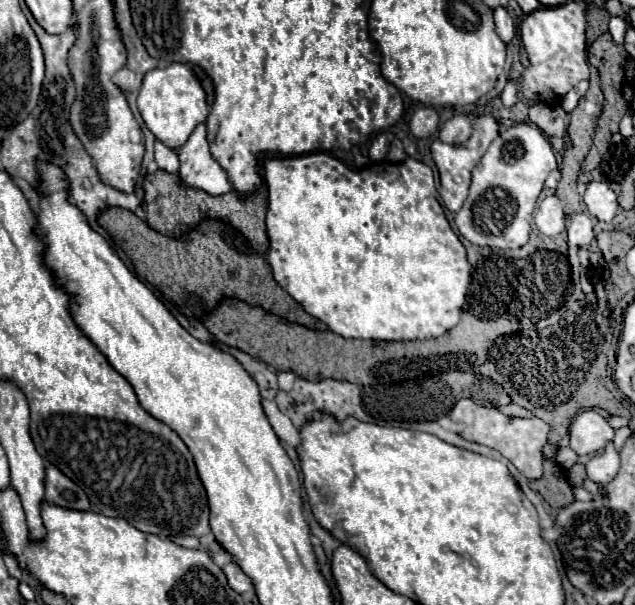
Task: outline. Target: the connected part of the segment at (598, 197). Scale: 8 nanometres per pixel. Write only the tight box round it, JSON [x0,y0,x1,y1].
[583,182,619,222]

